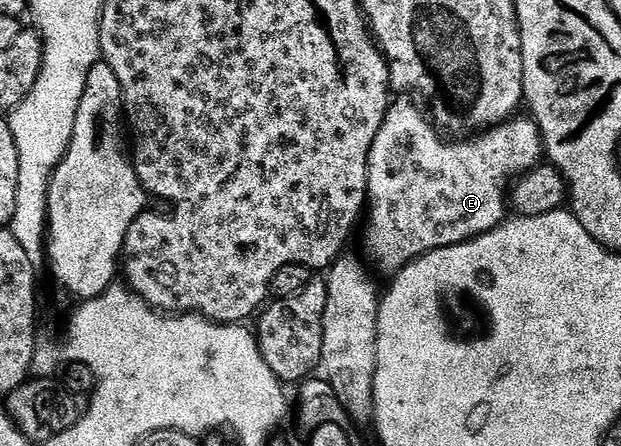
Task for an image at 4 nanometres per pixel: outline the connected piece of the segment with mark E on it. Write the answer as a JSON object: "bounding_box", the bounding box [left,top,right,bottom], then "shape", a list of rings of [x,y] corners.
{"bounding_box":[368,98,544,273],"shape":[[[411,98],[397,99],[389,106],[368,158],[368,255],[389,273],[401,271],[411,260],[430,251],[466,243],[499,227],[510,211],[513,182],[537,166],[544,155],[544,139],[531,117],[513,117],[497,127],[453,141],[437,130],[433,120],[408,100]]]}

